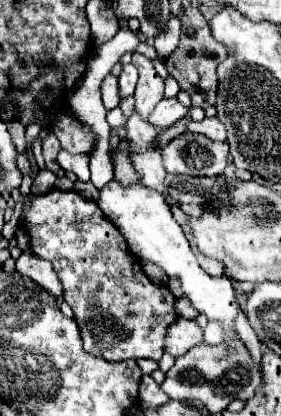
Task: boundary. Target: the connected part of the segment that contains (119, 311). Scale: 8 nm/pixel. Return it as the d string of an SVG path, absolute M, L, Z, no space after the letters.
M52 189L46 195L24 199L26 219L22 227L30 235L30 249L34 255L48 259L64 285L64 301L72 307L74 319L80 327L82 349L94 357L102 357L106 361L126 361L126 359L160 359L164 353L164 337L168 327L176 321L176 297L170 293L166 285L152 283L142 271L140 259L130 253L128 243L120 231L108 219L100 207L84 199L76 191L60 191Z

